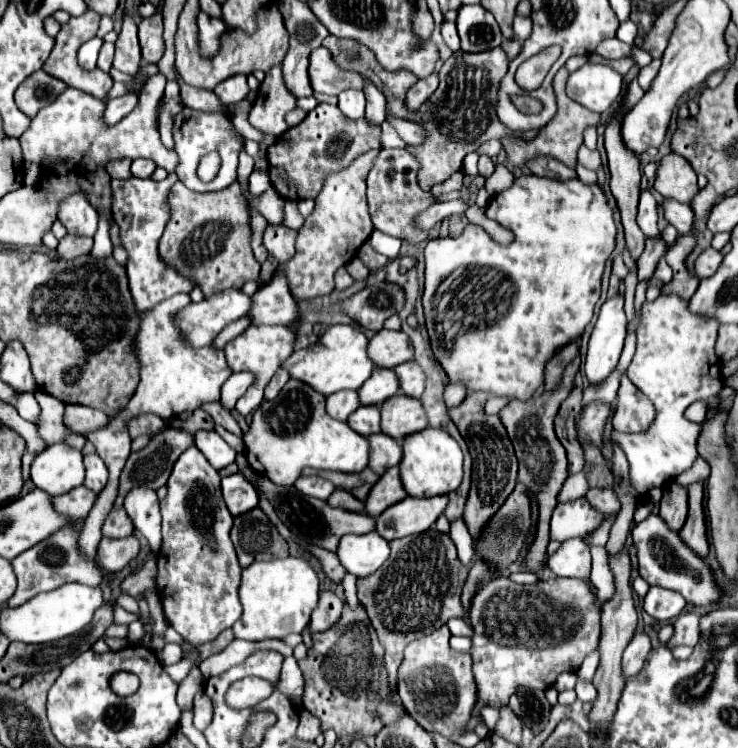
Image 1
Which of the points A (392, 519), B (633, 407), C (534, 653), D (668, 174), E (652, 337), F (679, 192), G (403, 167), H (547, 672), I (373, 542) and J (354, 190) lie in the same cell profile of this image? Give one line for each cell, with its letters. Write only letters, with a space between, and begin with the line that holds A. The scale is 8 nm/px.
A
B
C H
D F
E
G
I
J

